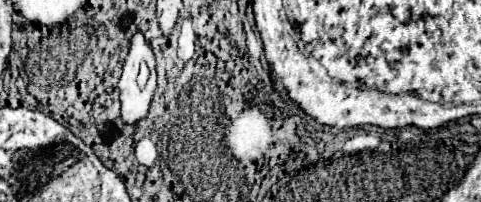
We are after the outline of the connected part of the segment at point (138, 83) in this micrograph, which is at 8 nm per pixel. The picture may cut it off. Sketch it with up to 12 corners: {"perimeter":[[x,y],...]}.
{"perimeter":[[145,34],[131,38],[119,80],[123,122],[147,116],[155,56]]}

